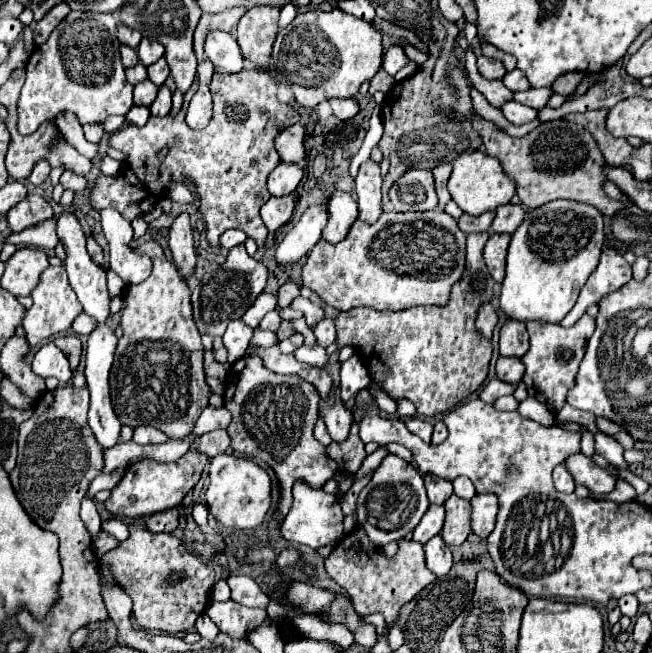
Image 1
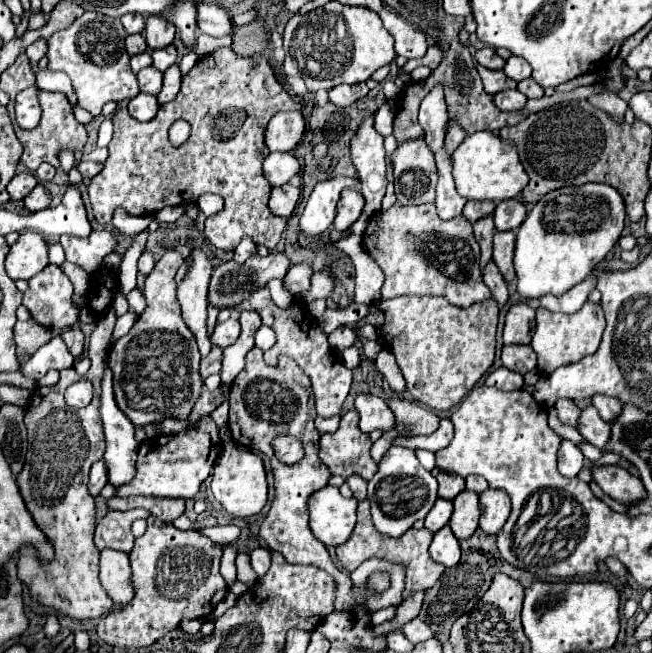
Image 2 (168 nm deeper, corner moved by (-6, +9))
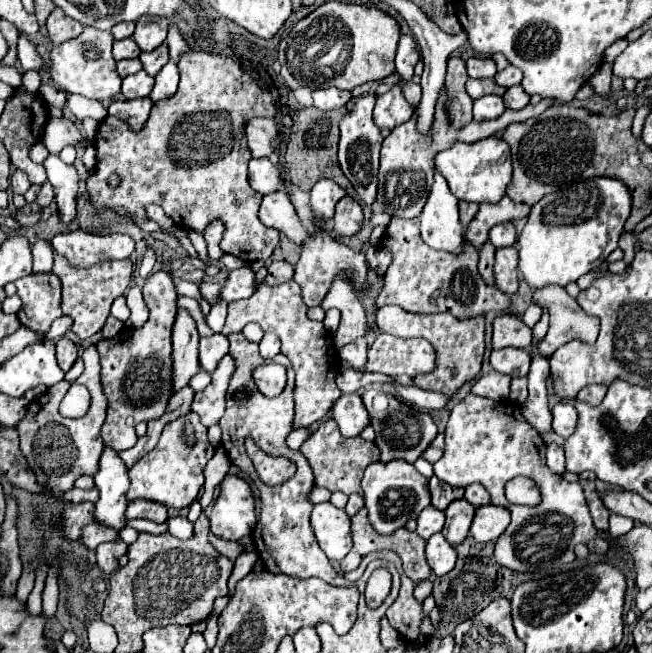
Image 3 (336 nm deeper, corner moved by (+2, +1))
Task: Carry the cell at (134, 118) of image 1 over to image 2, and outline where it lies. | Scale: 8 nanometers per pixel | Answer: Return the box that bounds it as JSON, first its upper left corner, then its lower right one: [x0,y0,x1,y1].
[129,93,159,121]

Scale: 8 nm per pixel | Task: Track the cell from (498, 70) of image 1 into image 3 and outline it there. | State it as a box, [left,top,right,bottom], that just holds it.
[467,57,497,79]

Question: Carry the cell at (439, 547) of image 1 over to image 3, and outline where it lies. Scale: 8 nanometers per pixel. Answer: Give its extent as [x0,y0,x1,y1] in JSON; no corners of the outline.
[427,533,457,577]

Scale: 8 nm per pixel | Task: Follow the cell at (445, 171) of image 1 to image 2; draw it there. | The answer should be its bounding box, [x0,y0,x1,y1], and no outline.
[445,123,465,155]

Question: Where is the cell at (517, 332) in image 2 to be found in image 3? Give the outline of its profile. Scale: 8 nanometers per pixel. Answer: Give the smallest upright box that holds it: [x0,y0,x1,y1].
[493,313,533,349]

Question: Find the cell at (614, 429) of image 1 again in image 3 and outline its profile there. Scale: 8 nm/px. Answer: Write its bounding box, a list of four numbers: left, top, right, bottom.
[577,385,607,407]

